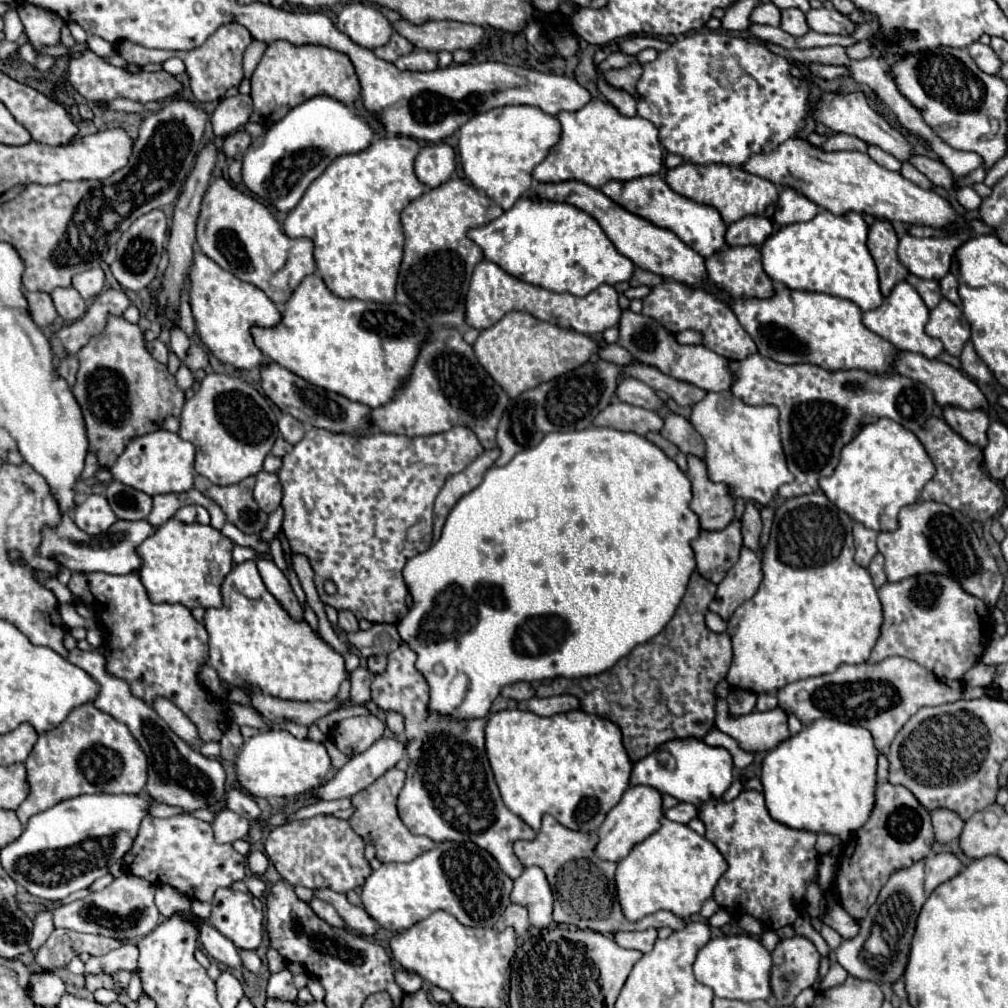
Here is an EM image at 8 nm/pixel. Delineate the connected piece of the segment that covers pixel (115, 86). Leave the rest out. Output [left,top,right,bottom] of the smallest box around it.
[69,49,183,105]

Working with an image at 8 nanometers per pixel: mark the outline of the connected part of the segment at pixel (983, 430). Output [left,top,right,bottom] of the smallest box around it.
[943,407,991,449]

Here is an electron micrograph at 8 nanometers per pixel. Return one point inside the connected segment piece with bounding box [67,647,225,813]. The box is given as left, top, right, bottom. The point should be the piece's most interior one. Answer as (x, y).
(178, 776)

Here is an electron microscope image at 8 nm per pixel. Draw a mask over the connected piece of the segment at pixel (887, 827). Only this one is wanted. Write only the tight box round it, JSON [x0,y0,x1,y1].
[835,783,935,921]

